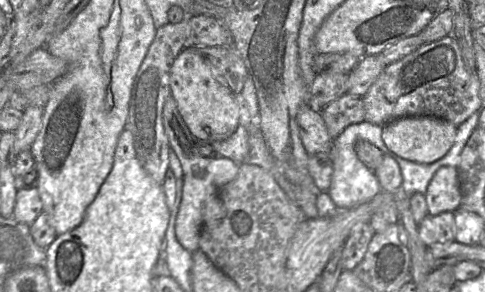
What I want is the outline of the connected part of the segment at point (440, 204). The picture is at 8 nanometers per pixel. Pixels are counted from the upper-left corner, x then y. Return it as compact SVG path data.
M452 166L439 168L431 179L424 196L430 215L455 212L461 207L462 200L458 169Z

